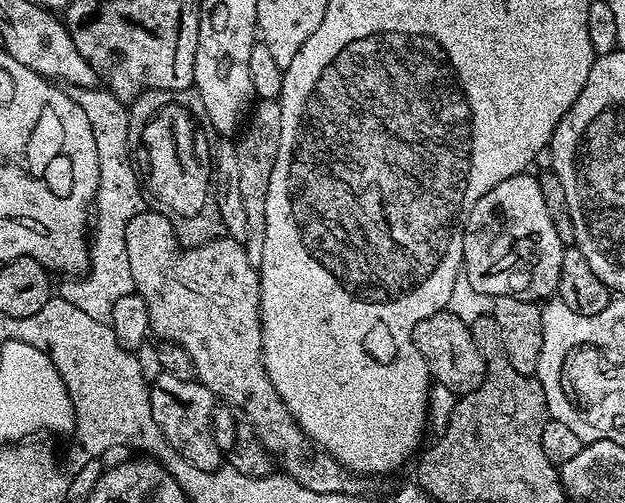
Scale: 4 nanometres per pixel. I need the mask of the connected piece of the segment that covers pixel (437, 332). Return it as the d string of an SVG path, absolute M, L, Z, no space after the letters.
M448 309L423 317L413 330L413 344L415 349L419 349L423 361L427 361L430 376L436 382L438 379L447 390L454 391L454 396L471 393L484 381L487 359L482 348L473 338L470 324L459 321L459 317L452 315Z

